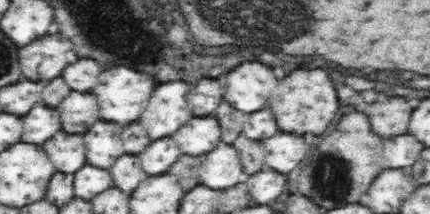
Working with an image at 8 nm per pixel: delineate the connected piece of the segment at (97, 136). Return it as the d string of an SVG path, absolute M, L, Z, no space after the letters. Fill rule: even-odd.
M96 121L84 135L86 163L100 169L112 167L114 159L124 155L120 131L122 131L120 125L112 125L108 121Z

